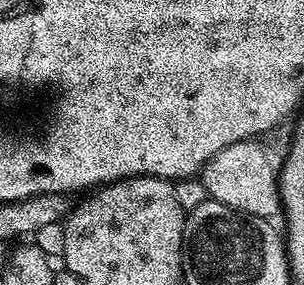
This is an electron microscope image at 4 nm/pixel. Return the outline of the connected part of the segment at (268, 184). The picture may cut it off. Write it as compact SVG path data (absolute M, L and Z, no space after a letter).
M261 139L234 142L203 167L201 180L207 191L205 193L218 203L229 205L247 215L276 218L282 210L279 179L283 156L276 151L274 144Z

